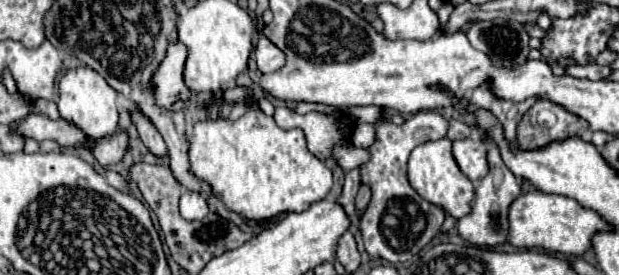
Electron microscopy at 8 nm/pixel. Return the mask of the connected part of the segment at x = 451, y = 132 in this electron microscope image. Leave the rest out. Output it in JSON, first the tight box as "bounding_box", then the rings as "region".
{"bounding_box":[448,119,472,141],"region":[[[452,119],[452,121],[450,121],[450,129],[448,129],[448,139],[458,141],[458,139],[466,139],[466,137],[472,137],[470,125],[466,125],[466,123],[460,121],[460,119]]]}

